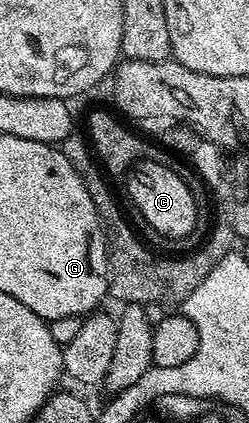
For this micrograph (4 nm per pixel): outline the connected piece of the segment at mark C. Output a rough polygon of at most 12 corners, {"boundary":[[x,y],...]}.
{"boundary":[[138,160],[127,196],[159,236],[196,231],[190,183],[169,166]]}

